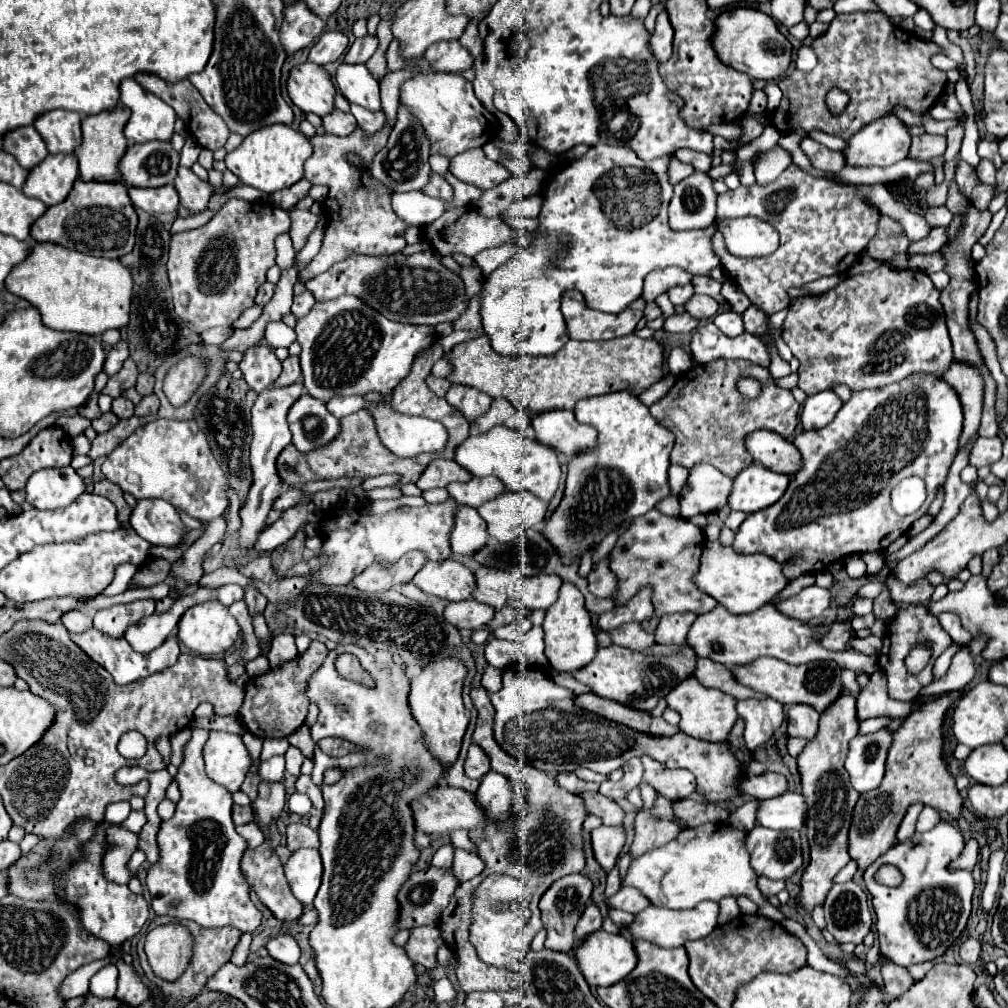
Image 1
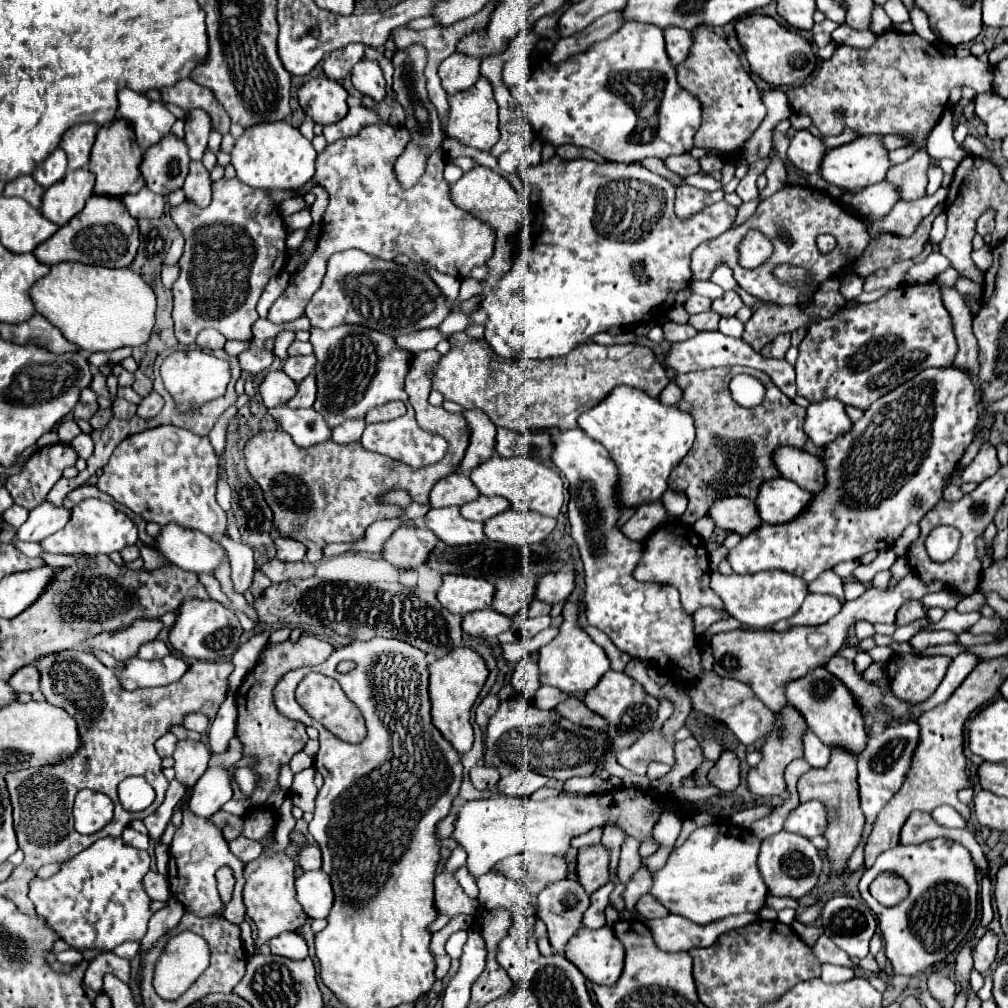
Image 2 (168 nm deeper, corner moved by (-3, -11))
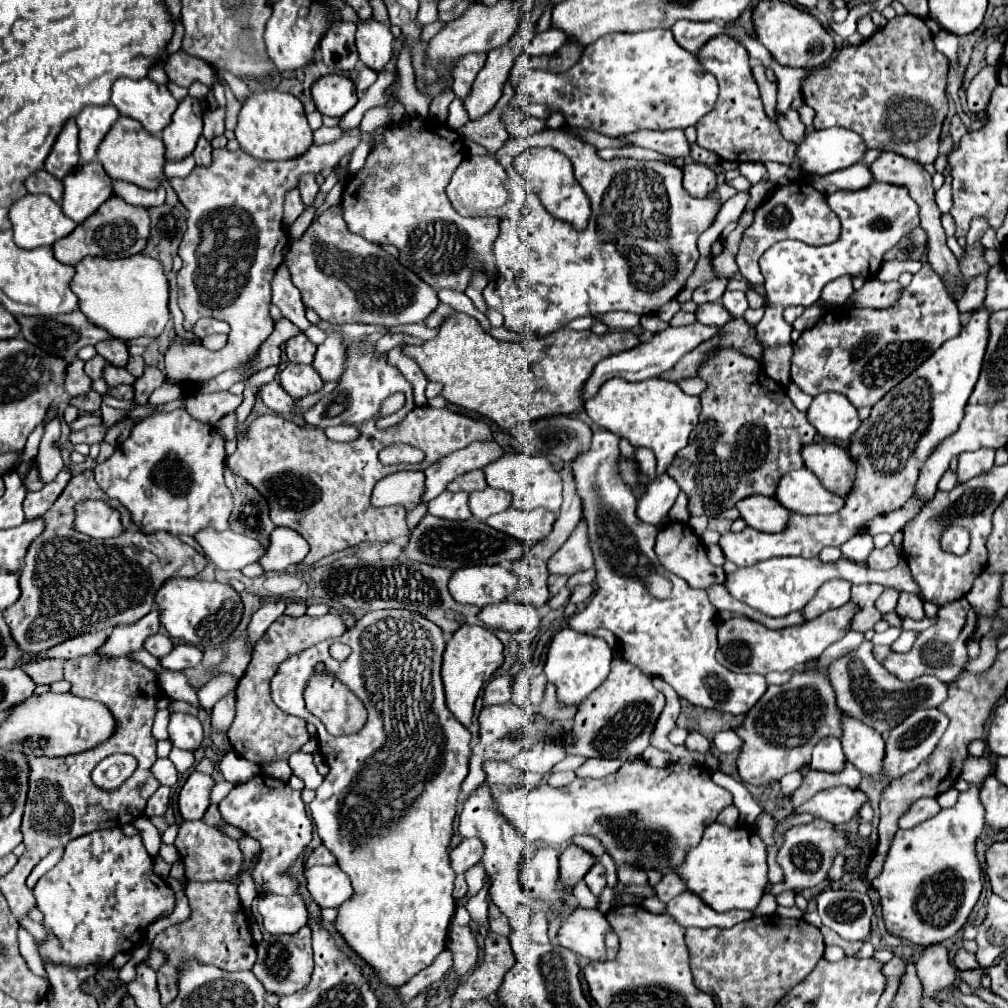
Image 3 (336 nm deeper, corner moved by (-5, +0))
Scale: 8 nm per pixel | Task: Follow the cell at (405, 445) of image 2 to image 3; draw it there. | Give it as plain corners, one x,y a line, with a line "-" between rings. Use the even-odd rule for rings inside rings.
348,340
346,342
346,368
344,368
342,376
338,378
338,386
330,394
326,394
316,406
312,406
304,414
304,420
312,426
318,426
318,428
328,428
328,426
338,426
338,424
362,424
364,420
376,416
382,400
386,400
390,394
396,394
396,392
406,394
406,404
396,414
386,416
386,418
378,418
376,428
380,428
380,430
388,430
388,428
398,426
406,418
406,414
414,408
412,386
404,378
404,374
388,362
386,354
376,352
376,344
366,346
360,340

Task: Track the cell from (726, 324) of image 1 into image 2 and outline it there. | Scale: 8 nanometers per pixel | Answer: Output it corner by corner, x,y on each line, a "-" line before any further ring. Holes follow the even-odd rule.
722,317
720,319
720,331
724,335
730,335
730,337
742,337
744,333
744,323
736,317

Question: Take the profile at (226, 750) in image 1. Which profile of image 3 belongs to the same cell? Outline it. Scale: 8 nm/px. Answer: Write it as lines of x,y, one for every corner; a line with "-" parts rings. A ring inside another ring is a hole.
192,772
186,784
180,790
178,804
180,804
180,814
184,820
200,820
210,806
210,792
216,780
210,774
202,772

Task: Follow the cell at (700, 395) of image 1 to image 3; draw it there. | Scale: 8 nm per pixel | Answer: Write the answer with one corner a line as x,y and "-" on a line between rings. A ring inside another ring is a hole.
736,348
710,350
698,376
708,384
700,394
700,422
690,434
688,446
670,464
668,476
686,492
690,516
710,518
746,496
774,496
778,478
804,466
800,446
810,444
816,430
806,422
806,414
792,404
786,388
766,376
756,358

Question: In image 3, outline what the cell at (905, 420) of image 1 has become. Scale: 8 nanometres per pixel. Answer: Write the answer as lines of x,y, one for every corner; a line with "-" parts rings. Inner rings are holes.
986,308
974,312
958,338
942,344
922,366
918,366
918,370
914,370
914,374
904,378
872,406
870,416
850,438
848,452
856,464
856,480
838,512
828,516
790,518
786,530
778,534
754,528
744,528
736,534
728,532
720,538
720,548
724,550
726,560
732,560
736,566
754,566
776,556
818,558
822,548
842,546
852,536
860,534
868,520
898,510
914,494
920,468
928,456
942,440
958,430
964,418
966,402
982,368
988,316
990,312

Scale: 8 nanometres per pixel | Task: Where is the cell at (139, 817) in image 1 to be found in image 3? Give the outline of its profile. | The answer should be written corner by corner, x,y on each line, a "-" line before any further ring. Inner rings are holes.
120,828
96,830
78,840
72,840
64,848
64,856
50,872
46,872
34,886
38,910
44,914
44,926
48,940
44,940
42,952
54,964
84,966
96,962
110,962
118,952
132,952
142,940
146,928
160,916
170,914
174,908
174,892
166,880
160,880
152,870
152,856
144,848
140,836
126,836

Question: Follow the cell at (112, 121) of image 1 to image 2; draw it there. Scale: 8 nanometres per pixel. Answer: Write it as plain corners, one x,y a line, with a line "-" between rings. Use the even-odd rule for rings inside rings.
116,119
104,127
100,127
100,133
96,137
96,143
92,147
88,169
96,175
96,195
108,195
108,197
122,197
128,193
140,191
146,181
140,173
142,163
142,151
136,145
136,139
132,137
132,127
128,121

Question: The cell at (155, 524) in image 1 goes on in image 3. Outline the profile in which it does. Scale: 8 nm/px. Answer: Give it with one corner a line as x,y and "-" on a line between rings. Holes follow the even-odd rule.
204,528
194,540
200,544
202,554
220,570
240,570
246,564
258,562
260,554
264,554
262,544
232,530
218,532
214,528

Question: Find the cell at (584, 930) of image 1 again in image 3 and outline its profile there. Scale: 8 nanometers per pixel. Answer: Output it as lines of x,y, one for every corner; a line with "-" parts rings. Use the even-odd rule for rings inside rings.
596,862
596,864
592,866
592,870
586,874
584,882
586,882
586,886
590,888
590,892
592,892
596,898
600,898
602,890
606,888
606,870
604,870
604,866
602,866
600,862

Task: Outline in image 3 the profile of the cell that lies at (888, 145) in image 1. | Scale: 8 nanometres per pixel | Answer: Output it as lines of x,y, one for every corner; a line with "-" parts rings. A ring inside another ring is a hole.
814,130
798,148
798,160
810,174
830,174
862,162
866,150
862,136
854,130

